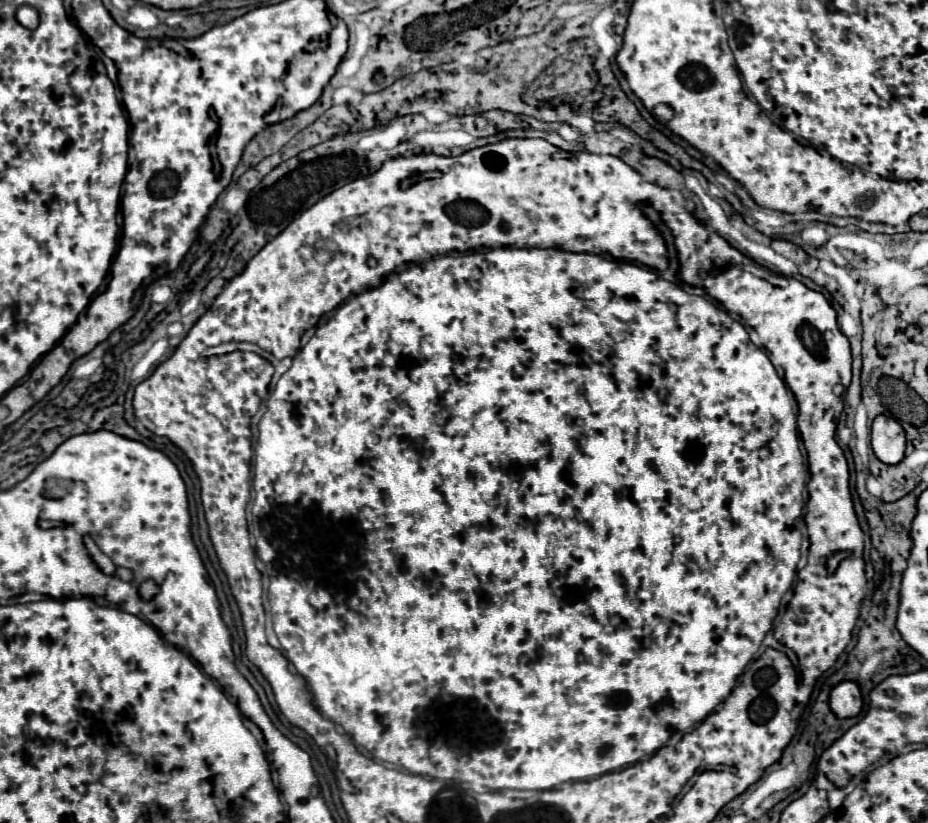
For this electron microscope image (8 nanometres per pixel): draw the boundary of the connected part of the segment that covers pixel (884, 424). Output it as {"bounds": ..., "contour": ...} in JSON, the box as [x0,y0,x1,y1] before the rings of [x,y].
{"bounds":[871,415,905,465],"contour":[[[885,415],[875,417],[871,447],[877,459],[885,465],[897,465],[905,457],[905,431],[903,427]]]}

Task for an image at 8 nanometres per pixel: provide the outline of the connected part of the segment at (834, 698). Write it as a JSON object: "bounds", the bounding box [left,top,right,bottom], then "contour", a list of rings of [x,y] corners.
{"bounds":[831,681,863,717],"contour":[[[841,681],[831,691],[831,709],[837,717],[855,717],[863,707],[861,691],[855,681]]]}

